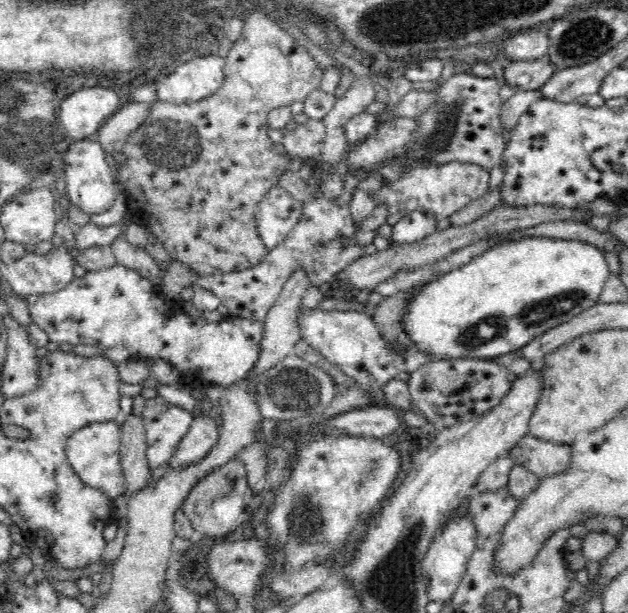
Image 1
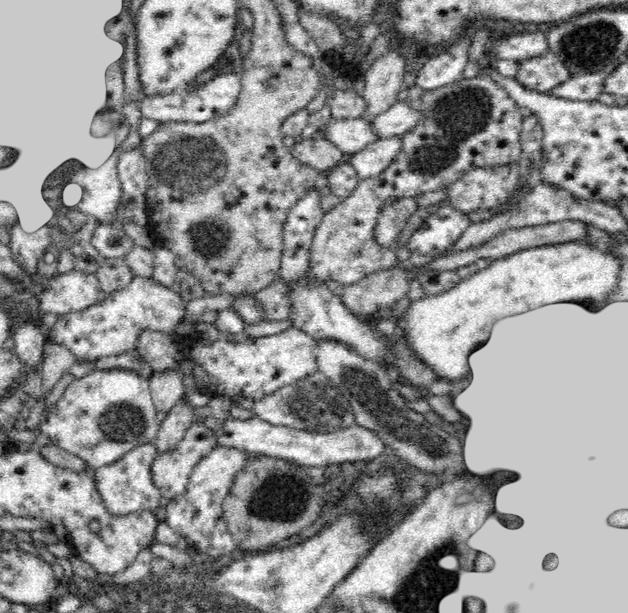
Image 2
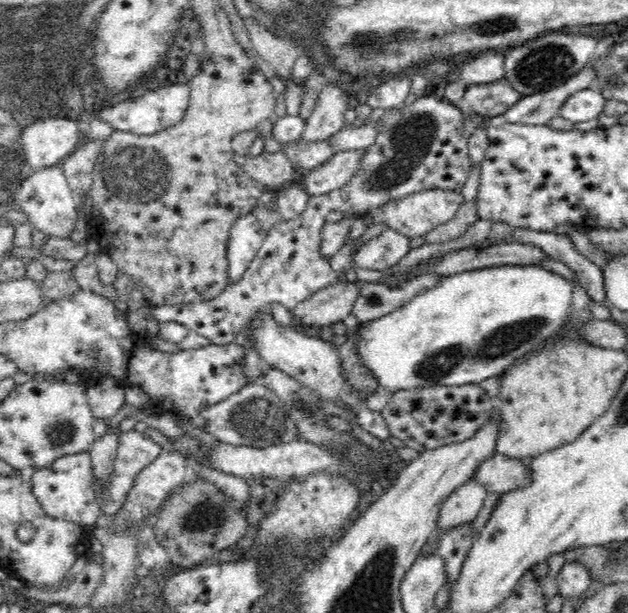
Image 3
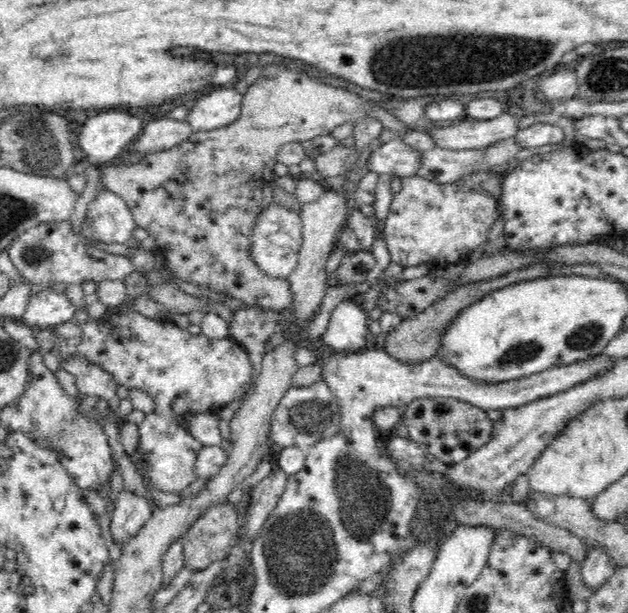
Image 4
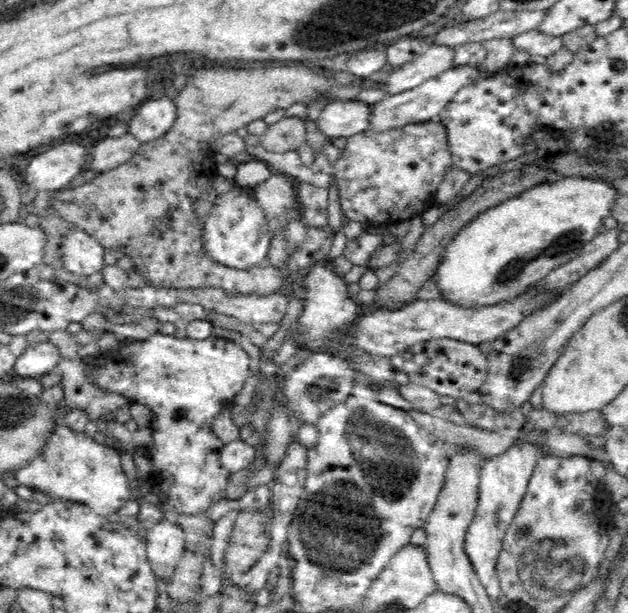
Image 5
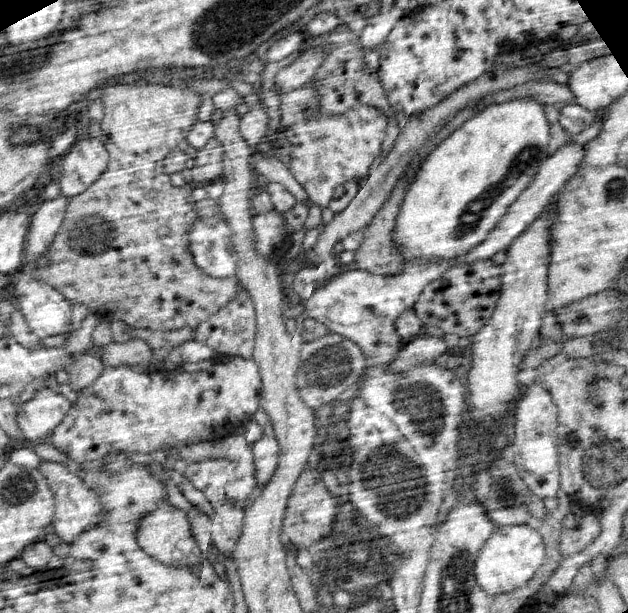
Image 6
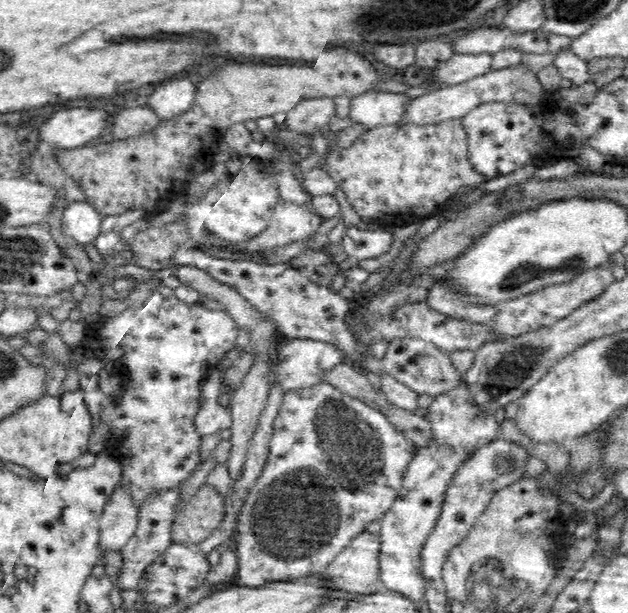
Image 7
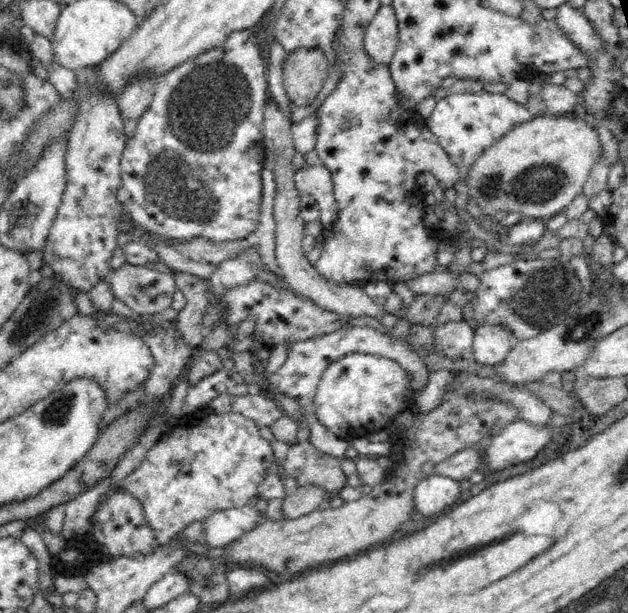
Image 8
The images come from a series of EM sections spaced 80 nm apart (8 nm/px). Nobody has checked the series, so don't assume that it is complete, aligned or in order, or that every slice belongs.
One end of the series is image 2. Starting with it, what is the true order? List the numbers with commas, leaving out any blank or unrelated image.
2, 3, 1, 6, 4, 5, 7, 8

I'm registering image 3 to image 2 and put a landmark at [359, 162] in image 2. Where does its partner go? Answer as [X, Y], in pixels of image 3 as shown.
[303, 178]

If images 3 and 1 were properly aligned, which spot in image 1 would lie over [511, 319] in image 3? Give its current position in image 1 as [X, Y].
[541, 294]

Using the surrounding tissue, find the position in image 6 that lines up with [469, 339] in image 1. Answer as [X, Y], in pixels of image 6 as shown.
[451, 245]

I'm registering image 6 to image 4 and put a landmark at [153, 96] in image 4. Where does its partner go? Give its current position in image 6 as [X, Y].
[28, 184]

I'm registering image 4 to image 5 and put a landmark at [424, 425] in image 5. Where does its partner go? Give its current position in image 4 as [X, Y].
[409, 476]

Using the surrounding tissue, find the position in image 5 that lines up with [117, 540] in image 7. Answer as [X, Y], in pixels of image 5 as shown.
[168, 583]

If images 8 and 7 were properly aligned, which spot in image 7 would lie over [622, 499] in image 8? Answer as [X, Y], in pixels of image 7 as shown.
[2, 42]

